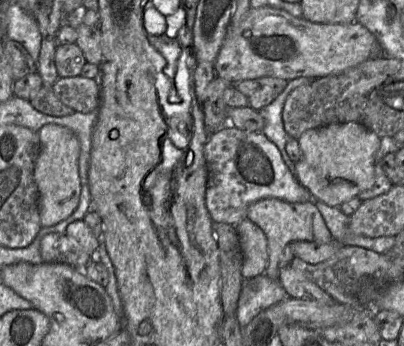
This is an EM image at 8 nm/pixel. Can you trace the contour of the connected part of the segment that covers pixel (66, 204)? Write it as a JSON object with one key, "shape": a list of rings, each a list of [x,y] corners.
{"shape":[[[56,124],[44,125],[38,135],[41,147],[34,165],[34,181],[39,193],[39,218],[41,227],[51,227],[72,215],[79,204],[80,142],[72,130]]]}

